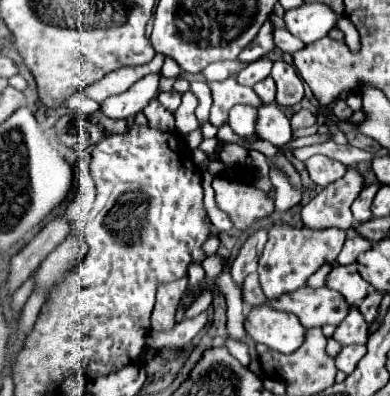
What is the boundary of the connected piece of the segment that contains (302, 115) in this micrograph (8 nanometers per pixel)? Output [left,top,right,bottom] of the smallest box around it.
[290,109,316,131]

